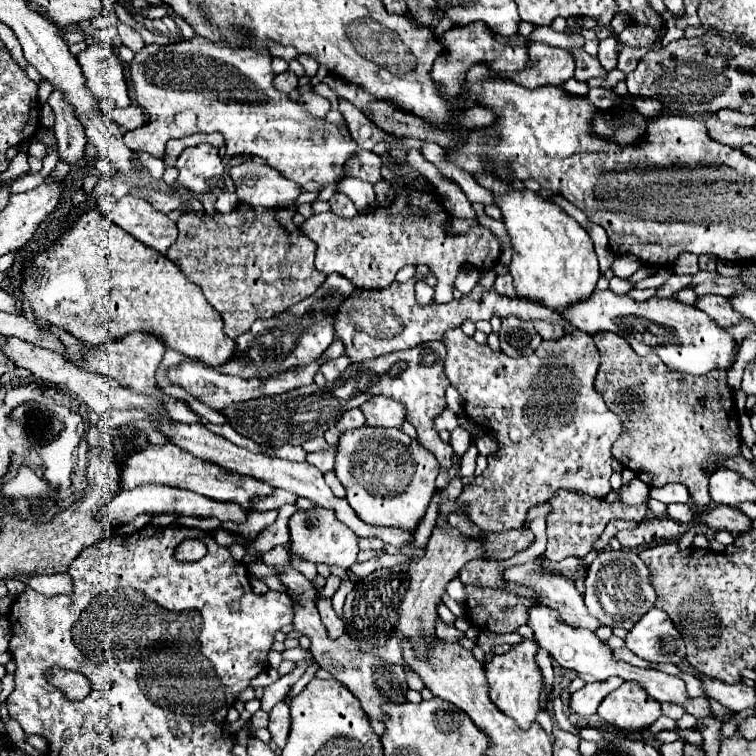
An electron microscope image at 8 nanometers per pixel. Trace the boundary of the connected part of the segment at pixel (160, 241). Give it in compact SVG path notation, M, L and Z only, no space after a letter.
M103 194L97 197L96 202L102 214L135 236L139 242L161 254L165 254L167 248L177 240L175 222L141 198L132 198L128 194L116 199Z

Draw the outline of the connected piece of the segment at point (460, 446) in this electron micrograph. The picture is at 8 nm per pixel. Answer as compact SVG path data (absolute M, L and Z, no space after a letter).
M457 427L453 430L453 432L451 432L450 445L453 446L453 450L455 450L455 454L457 454L459 462L461 462L461 456L467 452L467 448L471 446L471 443L472 436L469 432L467 432L467 430Z

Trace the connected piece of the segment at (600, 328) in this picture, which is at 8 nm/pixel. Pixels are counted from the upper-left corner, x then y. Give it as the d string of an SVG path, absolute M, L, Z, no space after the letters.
M595 290L587 300L579 300L561 310L559 316L563 316L573 328L587 334L615 332L625 338L639 356L645 356L647 350L651 350L661 356L671 370L693 376L703 376L715 368L729 368L733 350L737 348L725 328L717 326L695 306L681 304L673 298L649 298L645 302L637 302L611 290Z

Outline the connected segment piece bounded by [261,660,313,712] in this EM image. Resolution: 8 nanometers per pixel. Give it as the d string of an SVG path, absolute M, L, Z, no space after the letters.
M313 660L299 662L299 666L297 666L293 672L281 676L275 684L267 686L265 692L263 692L263 696L261 696L261 710L271 712L271 708L273 708L277 702L285 702L287 696L289 696L289 692L291 692L291 688L293 688L293 684L303 676L303 672L307 670L307 666L309 666L311 662L313 662Z

